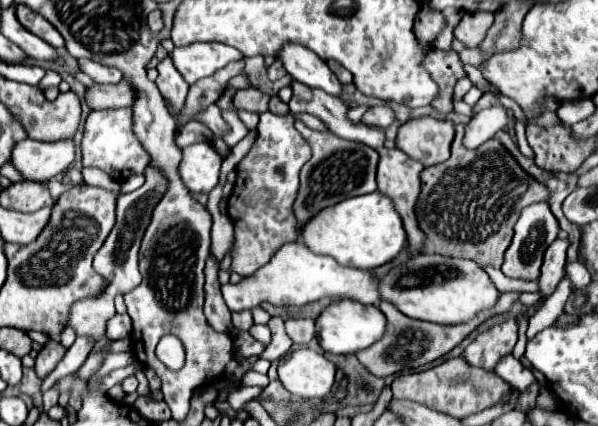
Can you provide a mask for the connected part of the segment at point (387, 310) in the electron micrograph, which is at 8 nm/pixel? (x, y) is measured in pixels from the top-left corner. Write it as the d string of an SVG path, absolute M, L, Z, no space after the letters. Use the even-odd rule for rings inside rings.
M504 292L504 294L500 294L500 298L498 298L496 306L492 306L492 310L482 310L480 314L476 314L476 318L472 318L472 322L464 322L460 326L440 326L440 324L432 324L432 322L412 320L412 318L404 316L392 304L382 302L378 308L382 310L382 314L388 320L386 332L380 338L380 342L374 342L368 350L360 350L360 354L356 354L356 358L360 360L360 364L366 370L370 370L374 376L380 376L380 378L386 378L390 374L398 374L398 372L404 372L404 370L416 370L416 368L424 366L426 362L434 362L434 360L442 358L444 354L448 354L454 346L458 346L486 318L490 318L494 314L506 312L512 306L512 302L518 300L518 296L520 294L516 294L516 292Z

